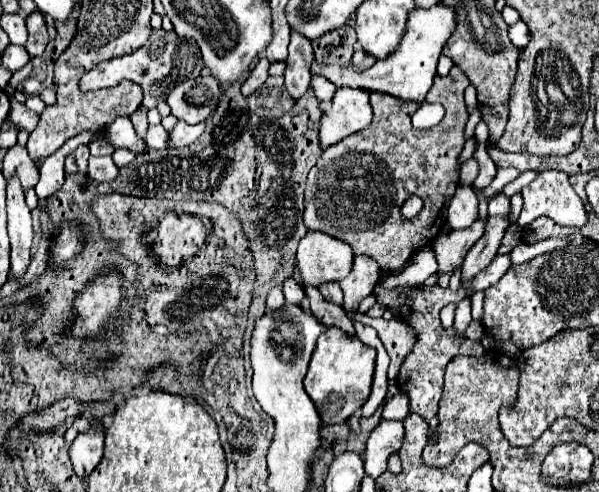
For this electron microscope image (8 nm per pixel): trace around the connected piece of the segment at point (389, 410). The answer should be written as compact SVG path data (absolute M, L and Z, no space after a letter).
M400 391L382 409L382 419L404 419L408 415L408 397Z

